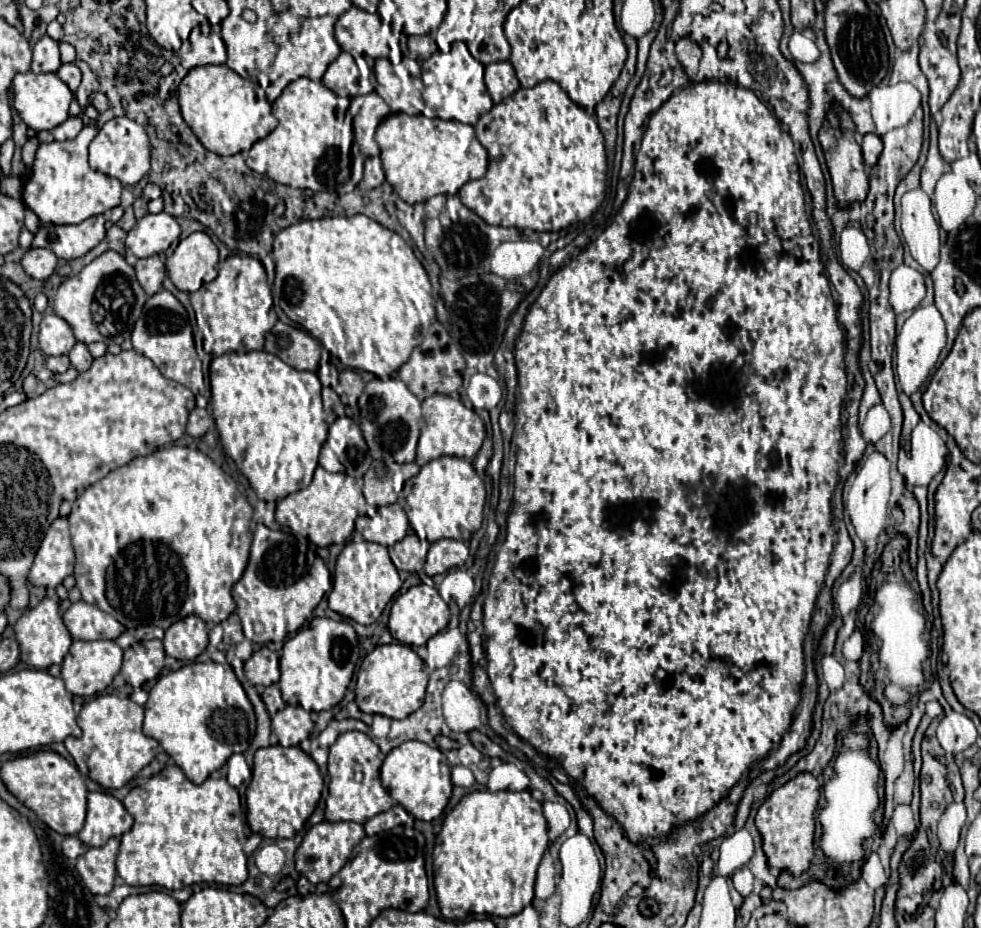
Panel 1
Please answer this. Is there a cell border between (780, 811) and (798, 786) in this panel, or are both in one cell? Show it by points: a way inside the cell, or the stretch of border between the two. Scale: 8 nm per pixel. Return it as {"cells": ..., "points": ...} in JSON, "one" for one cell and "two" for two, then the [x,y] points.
{"cells":"one","points":[[783,797]]}

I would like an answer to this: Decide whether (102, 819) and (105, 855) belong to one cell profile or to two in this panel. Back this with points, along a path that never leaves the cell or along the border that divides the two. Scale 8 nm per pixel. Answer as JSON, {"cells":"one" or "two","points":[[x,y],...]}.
{"cells":"two","points":[[88,848],[104,846],[104,844],[106,844],[106,842],[108,842],[110,838],[120,839]]}

